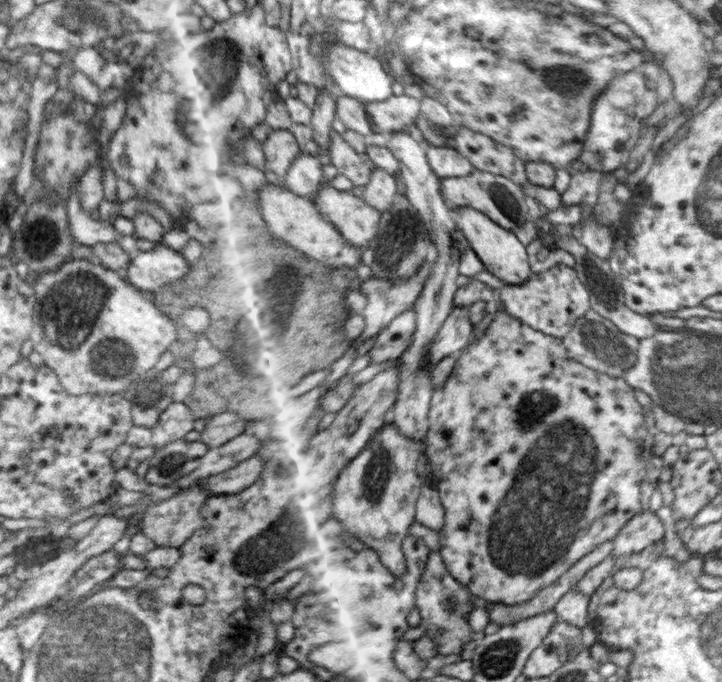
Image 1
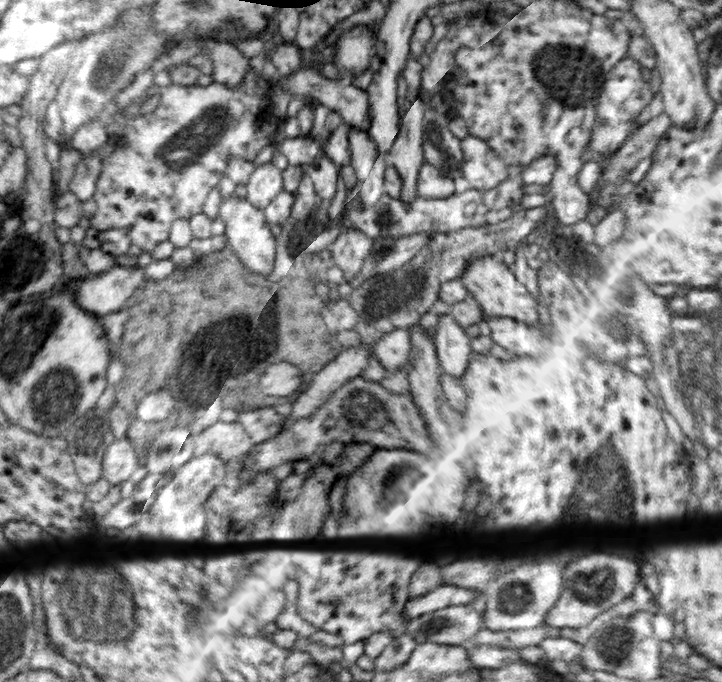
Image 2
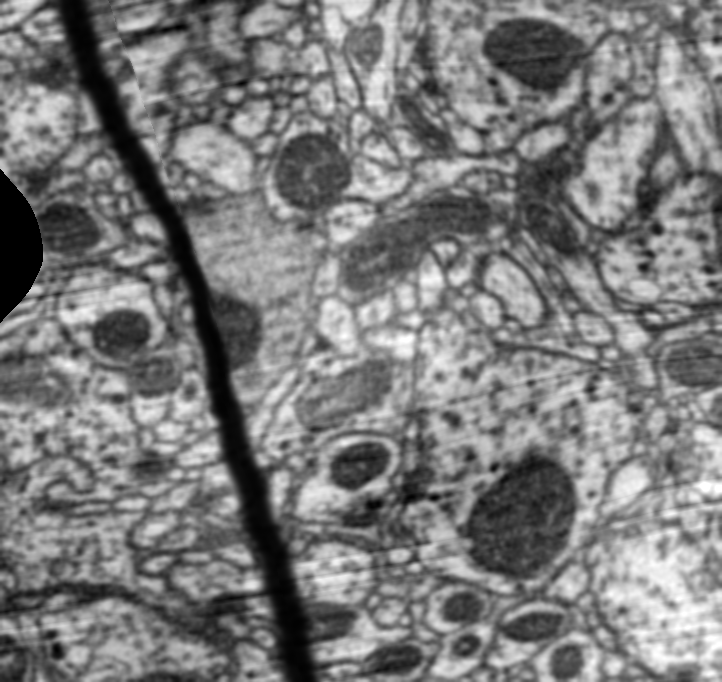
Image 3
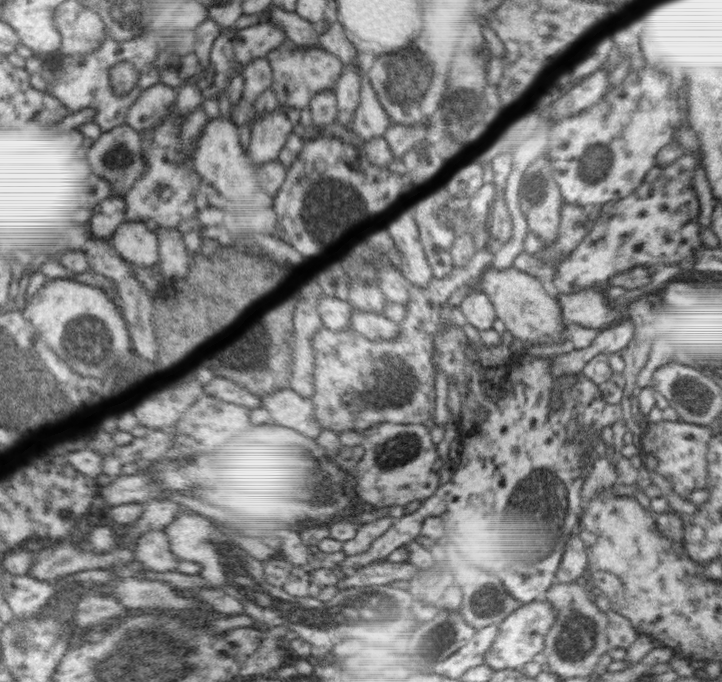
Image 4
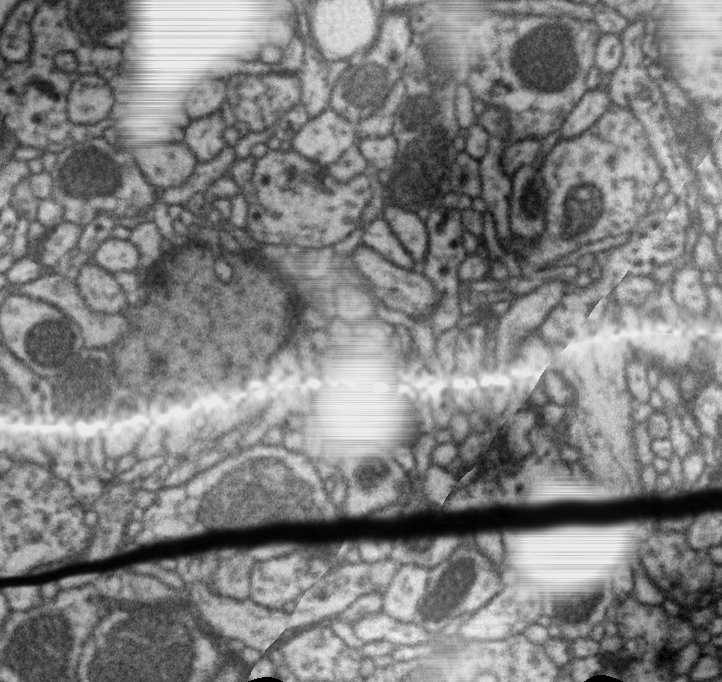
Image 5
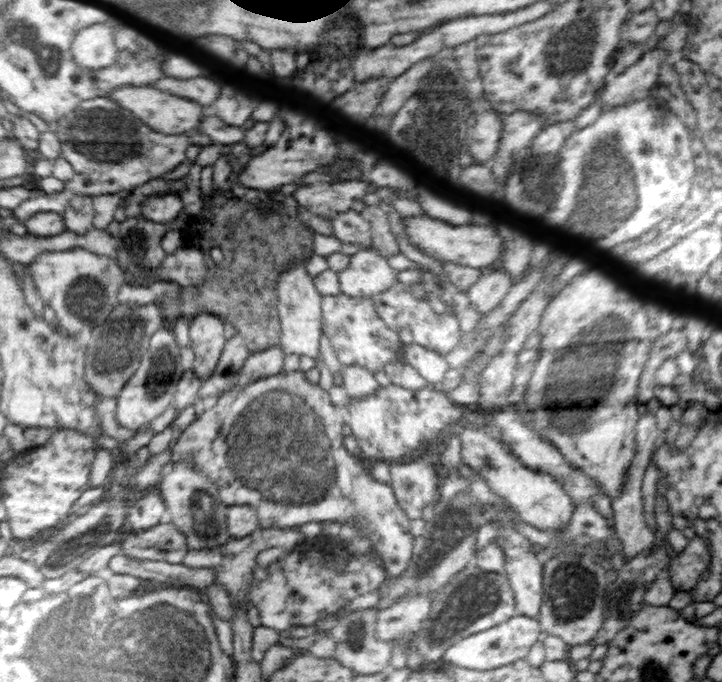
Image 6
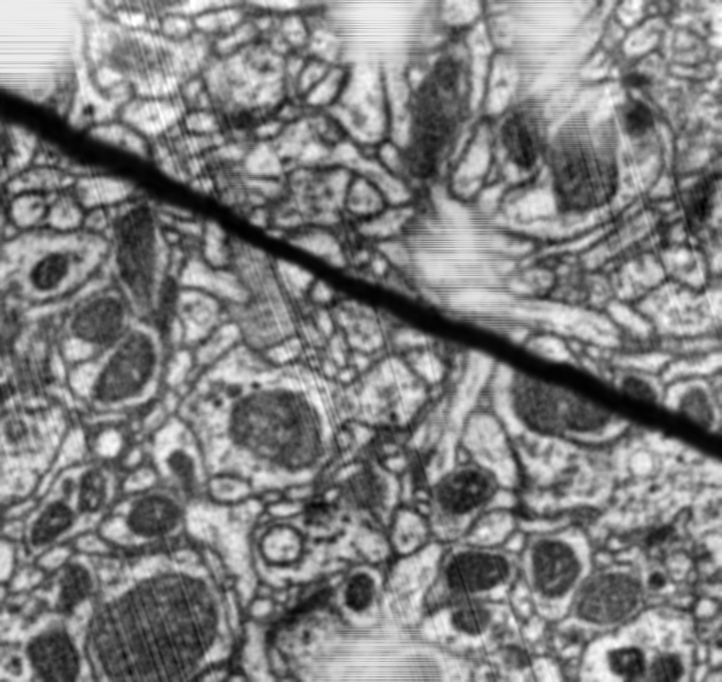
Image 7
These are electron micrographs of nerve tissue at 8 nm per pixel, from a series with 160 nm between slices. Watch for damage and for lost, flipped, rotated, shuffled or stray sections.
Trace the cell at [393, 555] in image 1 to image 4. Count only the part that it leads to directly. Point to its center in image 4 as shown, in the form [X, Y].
[398, 471]

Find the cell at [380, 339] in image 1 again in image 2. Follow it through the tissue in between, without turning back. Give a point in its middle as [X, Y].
[394, 349]

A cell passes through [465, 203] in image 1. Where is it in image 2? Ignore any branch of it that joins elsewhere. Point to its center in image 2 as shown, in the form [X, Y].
[307, 235]

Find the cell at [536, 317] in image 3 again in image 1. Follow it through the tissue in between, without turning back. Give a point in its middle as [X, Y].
[502, 253]

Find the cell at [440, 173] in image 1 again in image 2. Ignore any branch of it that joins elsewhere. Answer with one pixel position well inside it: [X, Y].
[430, 182]

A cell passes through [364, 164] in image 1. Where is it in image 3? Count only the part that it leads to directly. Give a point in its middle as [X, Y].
[322, 98]

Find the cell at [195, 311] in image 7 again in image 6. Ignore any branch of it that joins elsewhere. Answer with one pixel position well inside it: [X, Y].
[207, 336]

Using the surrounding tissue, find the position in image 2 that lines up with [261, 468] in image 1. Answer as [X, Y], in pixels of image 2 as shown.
[250, 469]

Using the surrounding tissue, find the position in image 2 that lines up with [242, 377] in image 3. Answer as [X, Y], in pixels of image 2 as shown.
[271, 377]

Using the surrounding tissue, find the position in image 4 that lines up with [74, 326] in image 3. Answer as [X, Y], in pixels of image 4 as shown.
[49, 336]

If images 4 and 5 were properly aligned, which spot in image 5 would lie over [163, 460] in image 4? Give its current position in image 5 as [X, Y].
[172, 511]

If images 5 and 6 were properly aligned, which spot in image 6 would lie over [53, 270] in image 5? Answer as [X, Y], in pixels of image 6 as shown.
[90, 225]

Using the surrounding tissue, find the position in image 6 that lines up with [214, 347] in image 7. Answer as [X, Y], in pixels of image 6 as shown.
[222, 347]

